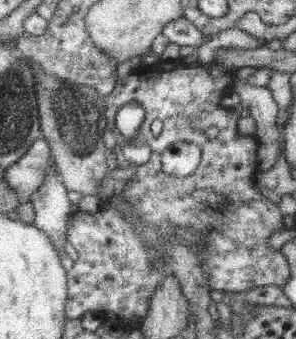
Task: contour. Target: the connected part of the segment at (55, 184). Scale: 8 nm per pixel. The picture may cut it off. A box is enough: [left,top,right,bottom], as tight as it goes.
[33,166,78,271]

